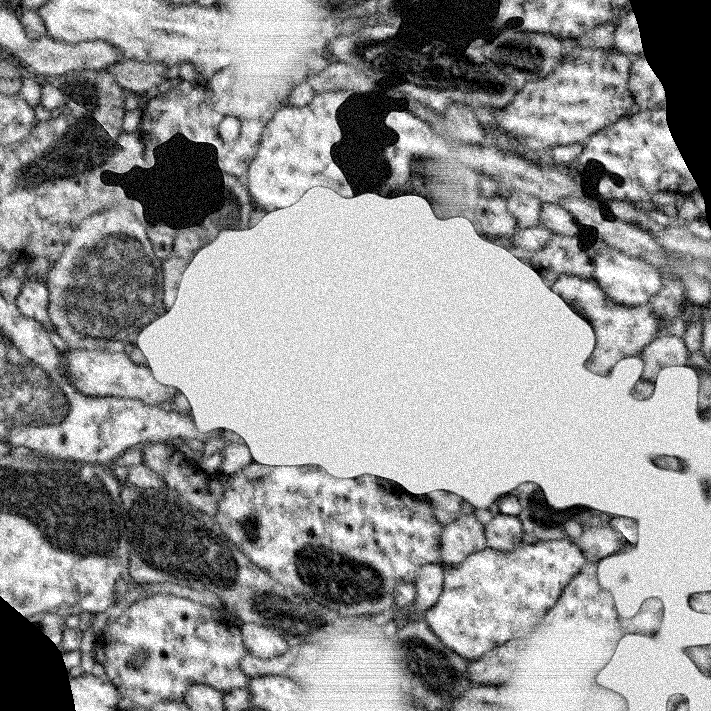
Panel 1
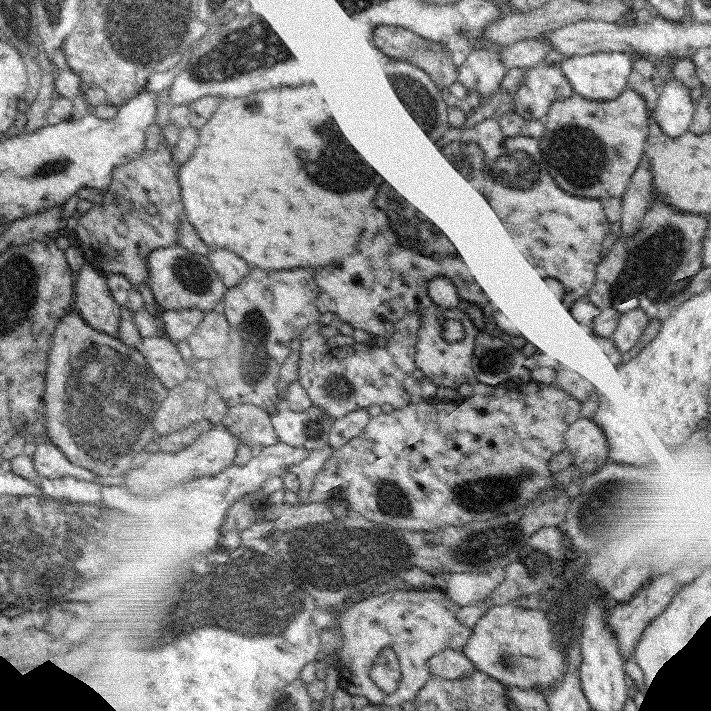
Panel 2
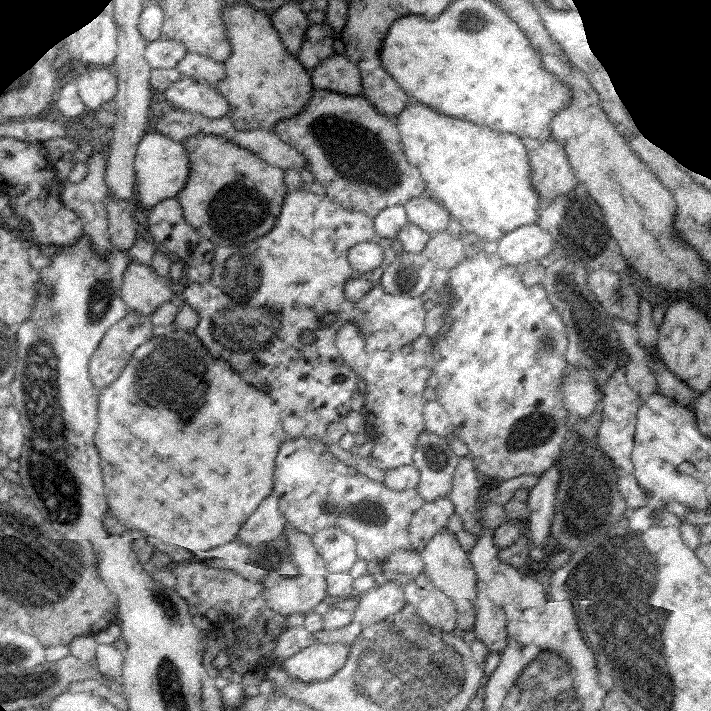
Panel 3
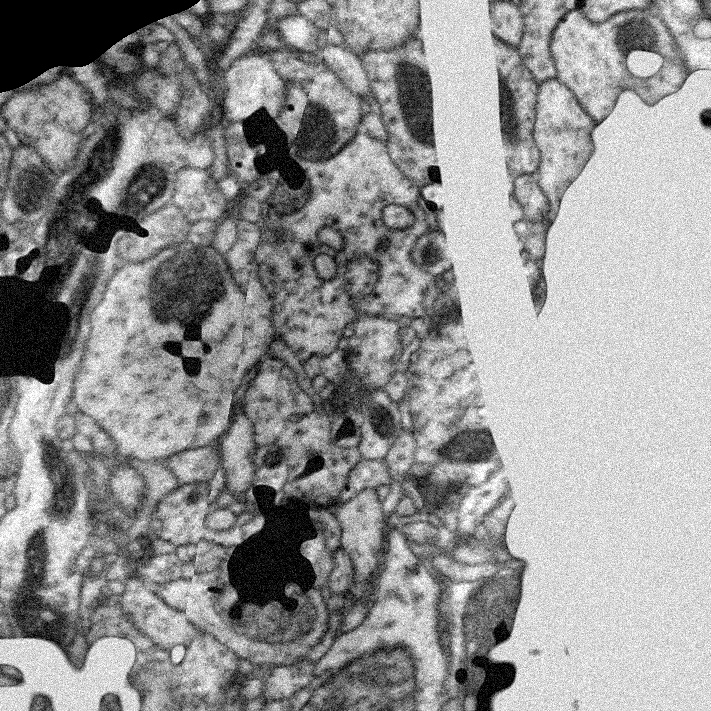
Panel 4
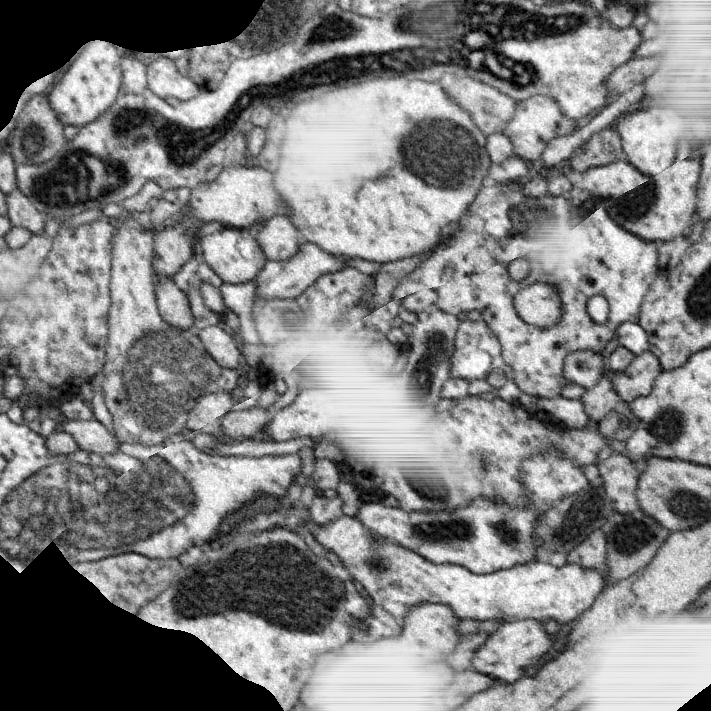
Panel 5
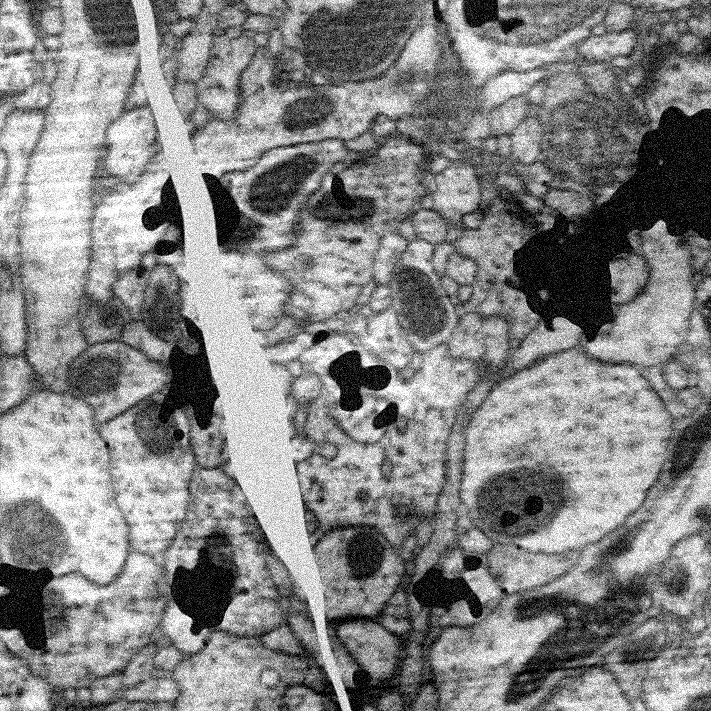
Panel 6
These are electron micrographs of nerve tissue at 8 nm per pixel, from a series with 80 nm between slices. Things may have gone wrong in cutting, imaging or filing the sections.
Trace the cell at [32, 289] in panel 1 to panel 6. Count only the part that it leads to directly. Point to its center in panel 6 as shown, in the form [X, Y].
[599, 49]

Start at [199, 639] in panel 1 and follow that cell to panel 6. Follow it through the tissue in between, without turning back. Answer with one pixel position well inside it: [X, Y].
[219, 90]

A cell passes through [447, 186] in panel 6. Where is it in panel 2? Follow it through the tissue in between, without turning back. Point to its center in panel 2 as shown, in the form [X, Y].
[209, 454]

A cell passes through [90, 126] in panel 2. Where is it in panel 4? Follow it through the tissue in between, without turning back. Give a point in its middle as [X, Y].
[125, 171]

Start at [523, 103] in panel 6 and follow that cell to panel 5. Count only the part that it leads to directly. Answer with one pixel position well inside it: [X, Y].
[240, 424]

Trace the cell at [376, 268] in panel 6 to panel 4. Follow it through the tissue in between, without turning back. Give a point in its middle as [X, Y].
[399, 458]

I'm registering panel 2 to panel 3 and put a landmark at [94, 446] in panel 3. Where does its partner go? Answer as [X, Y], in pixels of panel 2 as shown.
[275, 86]

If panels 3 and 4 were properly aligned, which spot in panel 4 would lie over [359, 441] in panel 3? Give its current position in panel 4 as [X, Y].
[327, 383]

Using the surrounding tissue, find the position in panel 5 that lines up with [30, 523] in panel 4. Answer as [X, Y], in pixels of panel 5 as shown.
[161, 121]

